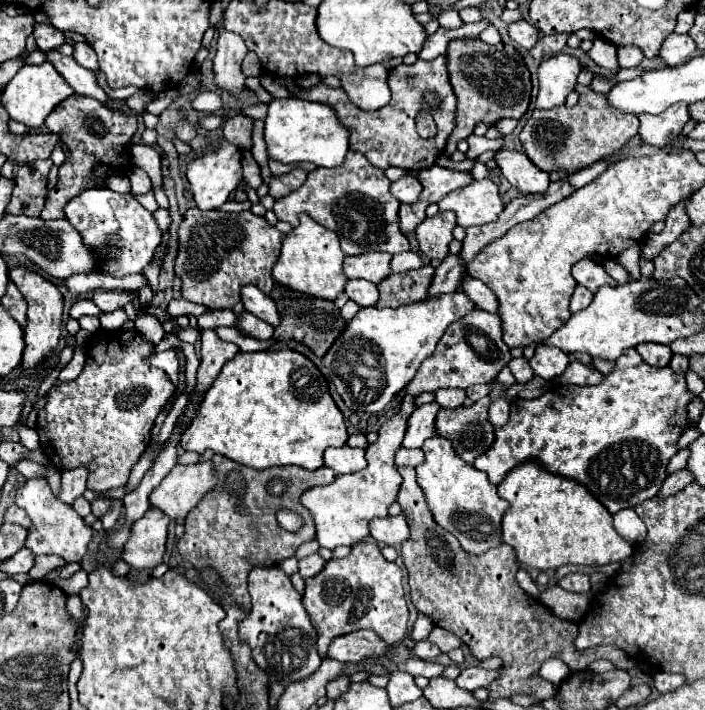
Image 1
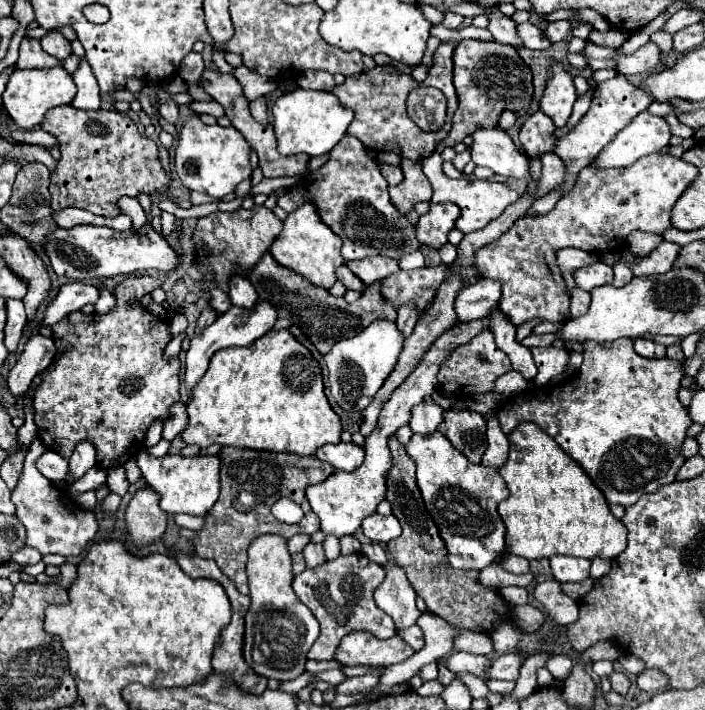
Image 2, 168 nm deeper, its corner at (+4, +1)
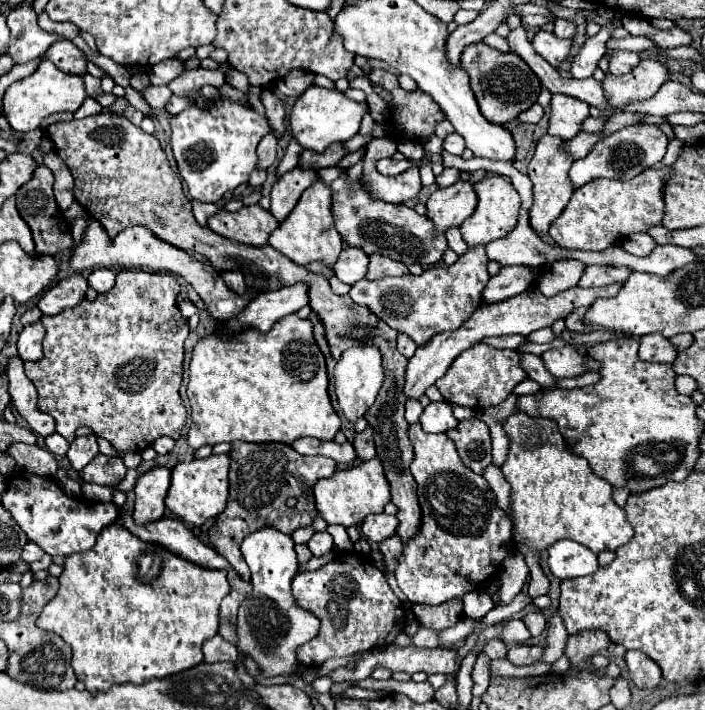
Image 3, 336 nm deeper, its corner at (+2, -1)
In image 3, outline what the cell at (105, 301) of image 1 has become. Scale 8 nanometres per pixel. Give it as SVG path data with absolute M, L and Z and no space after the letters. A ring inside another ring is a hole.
M71 275L63 281L59 281L53 289L49 289L37 307L43 311L43 315L57 315L63 309L75 307L75 303L81 303L85 299L87 291L87 279L83 275Z

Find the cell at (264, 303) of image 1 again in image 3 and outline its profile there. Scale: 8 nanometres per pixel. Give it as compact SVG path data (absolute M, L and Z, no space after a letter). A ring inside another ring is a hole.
M223 271L221 277L223 277L225 285L227 285L229 289L233 289L237 295L245 295L245 293L247 293L247 285L245 285L243 275L241 275L239 271Z

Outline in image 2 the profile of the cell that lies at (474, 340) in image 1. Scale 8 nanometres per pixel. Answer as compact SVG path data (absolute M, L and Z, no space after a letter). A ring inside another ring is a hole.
M487 331L487 333L479 333L479 337L475 337L475 341L451 351L449 359L441 365L437 379L439 379L439 387L445 393L451 393L457 397L469 397L469 395L479 395L479 393L491 393L495 387L495 379L507 371L511 371L511 361L495 345L493 333Z

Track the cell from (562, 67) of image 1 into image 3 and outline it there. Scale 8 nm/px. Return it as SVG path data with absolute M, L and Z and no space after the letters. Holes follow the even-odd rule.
M561 93L553 95L549 115L549 135L573 139L579 133L579 127L587 115L589 115L587 103L581 103L579 99Z

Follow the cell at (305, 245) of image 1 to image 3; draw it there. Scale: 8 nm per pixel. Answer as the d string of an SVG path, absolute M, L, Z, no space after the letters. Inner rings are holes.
M329 167L317 171L319 179L313 183L313 187L305 189L295 209L289 213L289 217L271 233L269 245L277 249L279 253L287 255L297 265L309 265L309 263L325 263L333 271L333 263L337 261L337 255L341 255L343 241L335 229L333 215L331 215L331 183L341 175L339 167Z

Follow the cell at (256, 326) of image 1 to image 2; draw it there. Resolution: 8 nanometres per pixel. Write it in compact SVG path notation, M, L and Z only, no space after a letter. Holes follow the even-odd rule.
M259 299L255 303L253 309L243 309L243 307L235 307L231 305L229 311L225 311L223 315L217 317L215 323L211 323L209 327L203 329L203 333L193 335L191 339L191 351L187 351L187 361L185 361L185 381L187 381L187 395L191 395L191 389L195 387L195 381L199 381L199 377L205 373L205 367L209 365L209 359L215 351L225 349L225 347L247 347L253 341L257 341L259 337L263 337L267 331L273 329L277 321L277 309L271 307L269 301Z

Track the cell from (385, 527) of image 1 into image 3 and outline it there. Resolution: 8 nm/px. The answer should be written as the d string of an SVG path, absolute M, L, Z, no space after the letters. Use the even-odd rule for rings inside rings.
M385 513L367 515L361 523L361 533L373 543L381 543L393 537L397 533L397 527L399 527L399 521L393 515L385 515Z

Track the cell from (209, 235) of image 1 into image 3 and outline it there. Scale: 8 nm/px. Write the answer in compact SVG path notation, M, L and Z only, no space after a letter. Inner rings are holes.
M259 205L243 207L241 211L217 211L209 221L207 227L221 237L231 241L239 241L243 245L261 247L267 243L273 229L279 227L279 221Z

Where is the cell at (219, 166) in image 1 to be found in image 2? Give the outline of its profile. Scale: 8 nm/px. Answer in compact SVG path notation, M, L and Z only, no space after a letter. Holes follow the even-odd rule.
M197 115L183 119L175 149L175 171L189 191L207 193L215 199L233 193L243 179L251 177L249 157L251 147L243 141L243 135L235 127L205 125Z

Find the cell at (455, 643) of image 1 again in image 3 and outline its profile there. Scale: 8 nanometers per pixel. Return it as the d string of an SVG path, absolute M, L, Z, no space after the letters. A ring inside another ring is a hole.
M491 639L491 641L485 643L483 653L485 653L489 659L501 659L501 657L507 655L507 645L505 645L503 641L499 641L499 639Z

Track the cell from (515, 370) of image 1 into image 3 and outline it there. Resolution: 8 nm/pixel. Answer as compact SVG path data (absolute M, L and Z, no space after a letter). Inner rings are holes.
M519 353L521 357L521 367L527 371L527 377L541 383L541 387L545 389L551 389L553 383L555 383L555 377L545 369L541 357L533 355L533 353Z

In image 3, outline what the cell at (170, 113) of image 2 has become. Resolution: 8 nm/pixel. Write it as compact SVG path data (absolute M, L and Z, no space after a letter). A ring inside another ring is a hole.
M149 85L149 87L145 87L143 89L143 99L153 107L153 109L165 109L165 105L169 103L169 99L171 99L171 91L169 91L169 87L153 87L153 85Z

